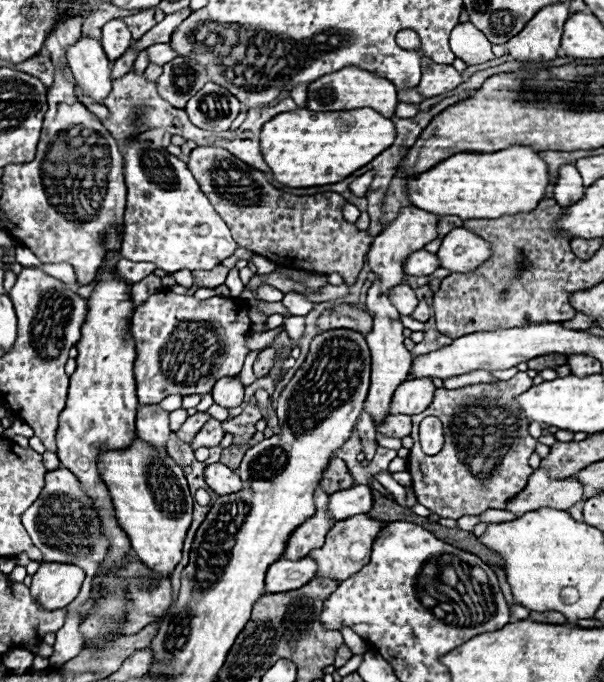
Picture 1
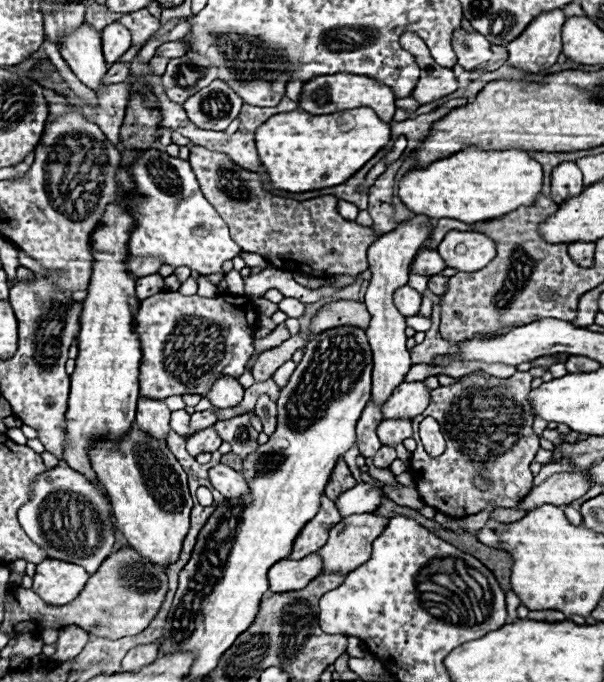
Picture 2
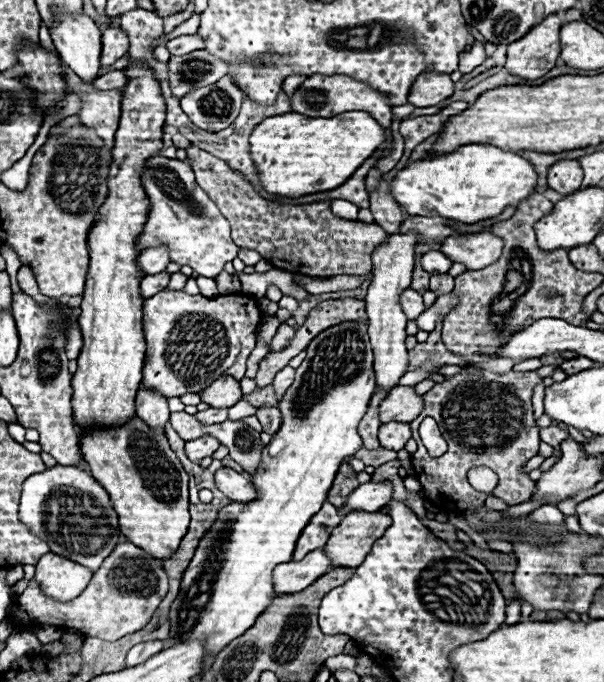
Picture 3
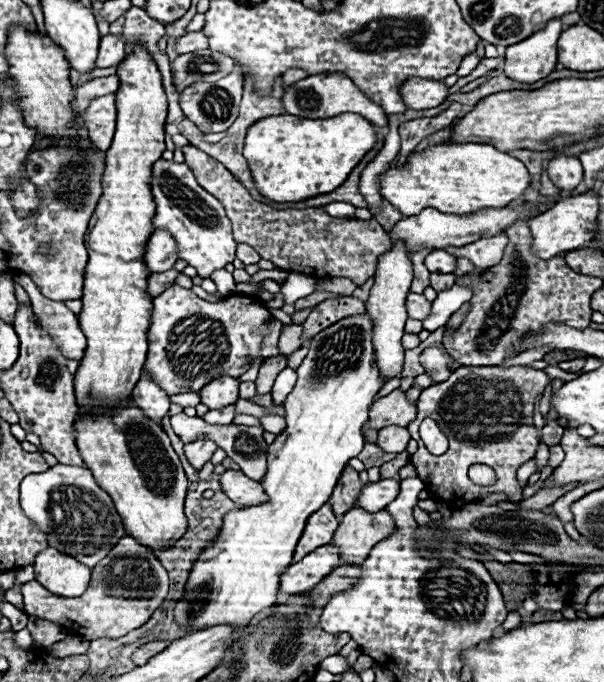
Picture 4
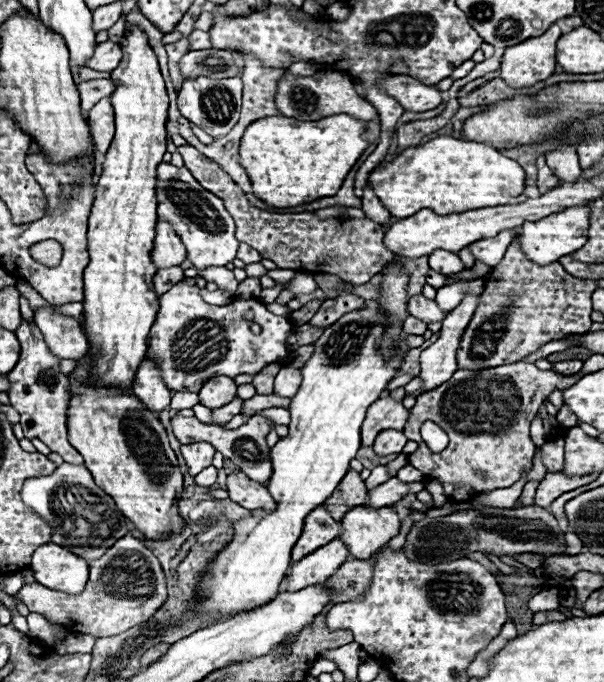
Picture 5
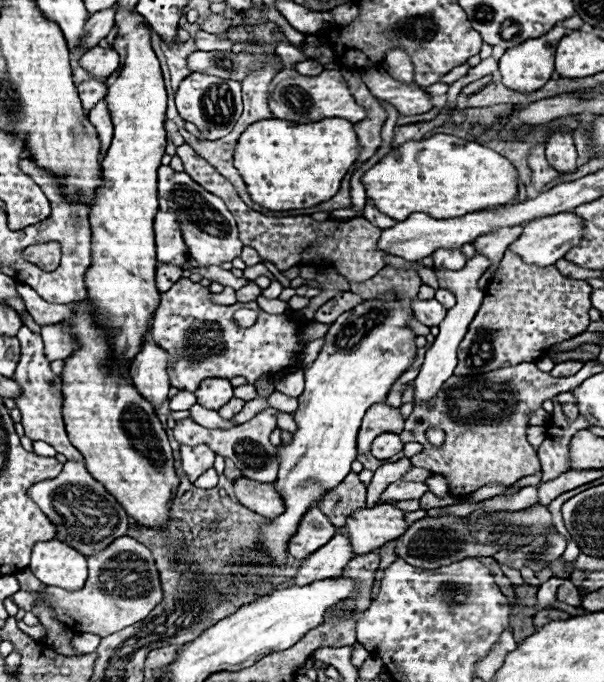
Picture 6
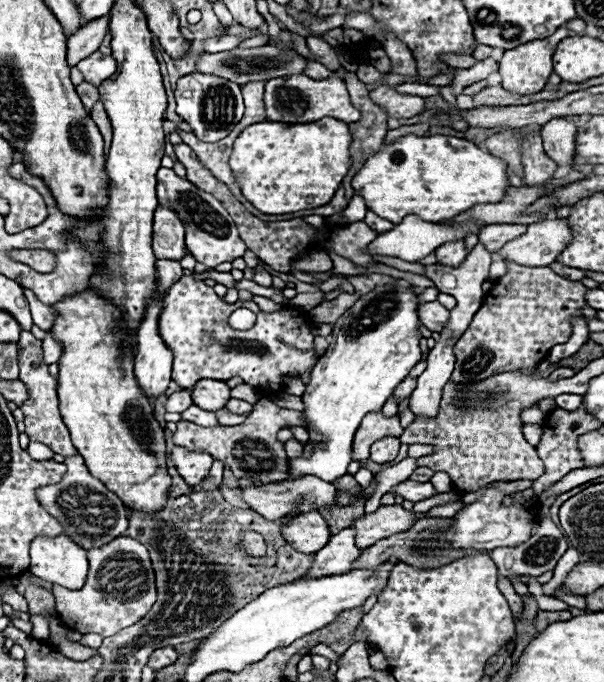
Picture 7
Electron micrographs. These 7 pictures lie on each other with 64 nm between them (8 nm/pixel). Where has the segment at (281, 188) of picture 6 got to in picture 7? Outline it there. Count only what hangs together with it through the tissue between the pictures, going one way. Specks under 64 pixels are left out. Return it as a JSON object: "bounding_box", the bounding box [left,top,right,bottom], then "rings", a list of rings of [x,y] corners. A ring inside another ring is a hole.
{"bounding_box":[230,118,350,214],"rings":[[[320,118],[306,124],[284,124],[284,122],[258,122],[240,132],[230,154],[230,168],[236,182],[240,184],[242,196],[264,214],[288,214],[298,210],[310,210],[324,206],[332,200],[350,168],[350,134],[348,124],[334,118]]]}

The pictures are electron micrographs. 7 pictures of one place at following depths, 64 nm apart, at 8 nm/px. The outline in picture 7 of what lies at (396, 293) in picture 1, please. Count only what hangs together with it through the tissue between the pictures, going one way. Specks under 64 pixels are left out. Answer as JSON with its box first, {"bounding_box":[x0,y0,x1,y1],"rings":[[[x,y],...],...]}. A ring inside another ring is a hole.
{"bounding_box":[418,302,450,332],"rings":[[[424,302],[424,304],[420,304],[418,316],[420,316],[420,322],[432,332],[442,332],[446,322],[450,320],[450,312],[440,302]]]}

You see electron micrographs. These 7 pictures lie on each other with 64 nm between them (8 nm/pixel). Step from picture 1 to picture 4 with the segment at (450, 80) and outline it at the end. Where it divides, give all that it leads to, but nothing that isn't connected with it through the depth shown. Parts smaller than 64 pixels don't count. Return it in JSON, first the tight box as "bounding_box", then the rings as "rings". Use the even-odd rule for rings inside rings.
{"bounding_box":[400,78,448,110],"rings":[[[406,78],[400,86],[400,96],[406,108],[428,110],[440,106],[448,96],[448,86],[442,80]]]}

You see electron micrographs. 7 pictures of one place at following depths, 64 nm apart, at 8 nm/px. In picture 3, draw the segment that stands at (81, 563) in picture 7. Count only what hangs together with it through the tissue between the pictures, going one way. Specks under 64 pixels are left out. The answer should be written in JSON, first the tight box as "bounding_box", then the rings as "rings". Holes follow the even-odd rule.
{"bounding_box":[34,554,92,602],"rings":[[[44,554],[36,562],[34,580],[40,584],[46,596],[56,598],[60,602],[68,602],[82,594],[88,586],[92,572],[68,558],[60,558],[58,554]]]}

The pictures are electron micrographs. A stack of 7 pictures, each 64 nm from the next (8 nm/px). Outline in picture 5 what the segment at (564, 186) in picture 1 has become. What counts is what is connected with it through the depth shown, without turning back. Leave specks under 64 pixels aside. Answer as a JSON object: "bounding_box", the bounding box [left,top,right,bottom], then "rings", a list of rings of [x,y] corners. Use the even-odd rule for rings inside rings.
{"bounding_box":[546,144,582,182],"rings":[[[560,144],[560,148],[546,152],[546,162],[562,182],[576,182],[582,172],[576,148],[572,144]]]}

